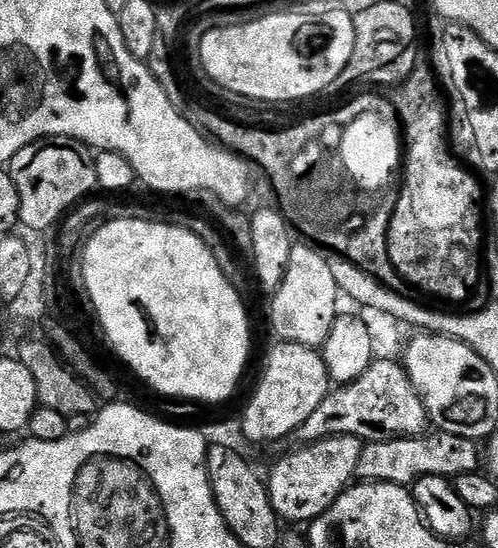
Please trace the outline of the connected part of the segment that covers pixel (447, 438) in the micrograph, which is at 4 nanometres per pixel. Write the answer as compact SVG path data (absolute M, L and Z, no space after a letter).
M441 431L429 432L418 438L388 438L365 442L357 461L356 477L361 482L386 482L412 487L427 475L454 479L459 475L476 473L481 466L481 450L474 439Z

